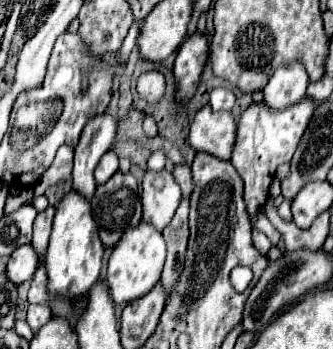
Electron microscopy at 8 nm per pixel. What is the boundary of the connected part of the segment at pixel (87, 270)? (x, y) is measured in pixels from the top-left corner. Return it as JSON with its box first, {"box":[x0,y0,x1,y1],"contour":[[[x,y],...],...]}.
{"box":[45,190,103,298],"contour":[[[71,190],[61,198],[57,206],[51,240],[45,254],[45,266],[49,274],[49,292],[61,294],[65,298],[77,298],[87,294],[99,278],[101,258],[103,258],[103,246],[97,234],[97,224],[91,214],[91,204],[85,196]]]}

